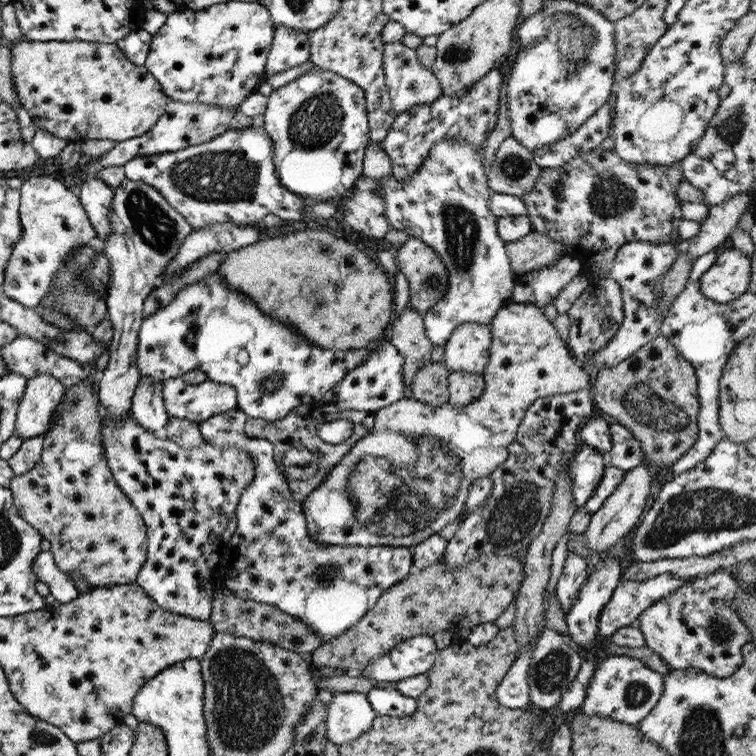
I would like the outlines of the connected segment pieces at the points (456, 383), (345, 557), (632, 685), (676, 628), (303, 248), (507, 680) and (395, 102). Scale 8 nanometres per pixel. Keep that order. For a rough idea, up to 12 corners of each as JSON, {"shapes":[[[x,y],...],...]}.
{"shapes":[[[452,371],[447,378],[449,400],[470,404],[485,389],[478,373]],[[240,409],[199,430],[255,462],[222,587],[323,644],[413,575],[408,547],[324,545]],[[641,660],[597,664],[579,708],[636,725],[664,677]],[[731,571],[695,579],[639,616],[645,646],[716,678],[752,643]],[[323,229],[262,238],[216,273],[328,350],[368,346],[395,295]],[[534,647],[520,651],[496,689],[508,708],[530,705],[528,671]],[[401,42],[384,45],[385,84],[398,115],[443,94]]]}

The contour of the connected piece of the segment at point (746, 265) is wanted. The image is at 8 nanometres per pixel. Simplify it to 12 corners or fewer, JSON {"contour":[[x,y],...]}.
{"contour":[[724,245],[700,277],[702,294],[726,304],[748,291],[751,258]]}

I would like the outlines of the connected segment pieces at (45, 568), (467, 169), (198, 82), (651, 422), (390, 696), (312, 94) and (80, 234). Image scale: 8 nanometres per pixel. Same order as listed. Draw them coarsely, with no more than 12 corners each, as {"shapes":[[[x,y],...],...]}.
{"shapes":[[[50,551],[36,556],[33,571],[61,604],[80,594]],[[442,139],[410,179],[377,181],[386,220],[432,247],[447,292],[433,345],[490,326],[512,272],[482,149]],[[263,5],[177,9],[144,66],[168,98],[235,109],[275,31]],[[660,334],[593,375],[594,409],[668,471],[698,439],[694,367]],[[374,687],[367,699],[380,716],[410,716],[416,699]],[[315,67],[272,91],[279,181],[340,198],[370,145],[365,92]],[[22,183],[21,237],[1,292],[36,308],[97,234],[80,194]]]}

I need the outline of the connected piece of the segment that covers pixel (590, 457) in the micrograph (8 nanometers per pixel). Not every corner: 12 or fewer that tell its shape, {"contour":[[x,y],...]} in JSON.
{"contour":[[581,443],[569,466],[577,510],[592,497],[605,456]]}

